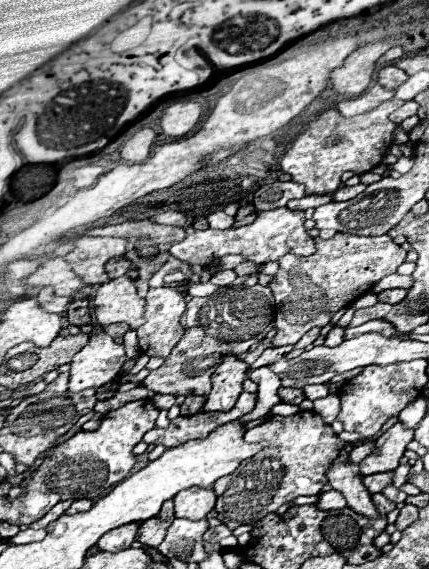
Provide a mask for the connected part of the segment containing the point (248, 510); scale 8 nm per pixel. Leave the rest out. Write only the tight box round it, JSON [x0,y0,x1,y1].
[214,412,344,530]

